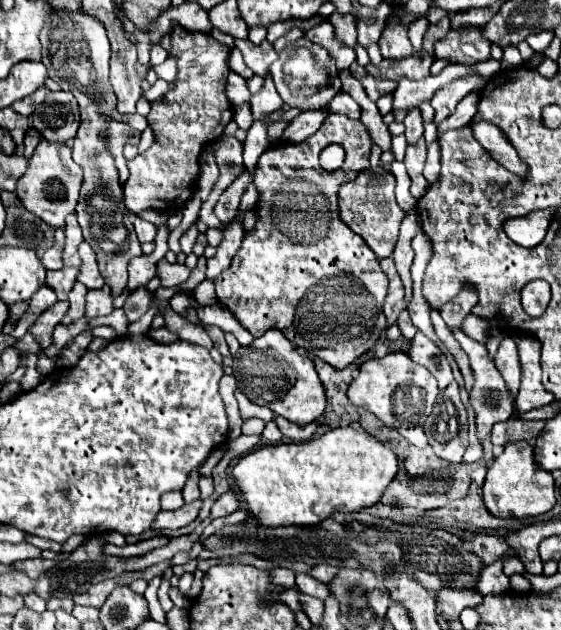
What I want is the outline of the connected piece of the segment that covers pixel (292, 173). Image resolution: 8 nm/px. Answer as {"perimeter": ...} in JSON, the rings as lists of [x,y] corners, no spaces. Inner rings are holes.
{"perimeter":[[[329,114],[321,128],[311,138],[299,144],[283,142],[269,146],[259,158],[253,178],[255,188],[259,192],[259,202],[255,204],[257,224],[243,236],[241,250],[235,254],[231,266],[213,280],[213,284],[217,290],[219,304],[233,312],[241,326],[253,332],[255,338],[263,336],[269,328],[277,328],[297,348],[311,352],[313,356],[321,358],[337,370],[343,370],[355,358],[373,348],[387,326],[383,314],[383,302],[387,296],[387,276],[379,266],[379,258],[365,244],[365,240],[341,222],[337,204],[337,186],[341,182],[329,182],[327,186],[325,176],[323,180],[319,178],[315,186],[305,184],[307,170],[315,170],[321,174],[319,152],[331,142],[341,144],[347,152],[345,174],[341,172],[341,182],[353,180],[359,176],[359,172],[369,168],[371,138],[367,134],[367,128],[359,120],[347,120],[347,116],[341,114]],[[305,196],[313,198],[305,202]]]}

